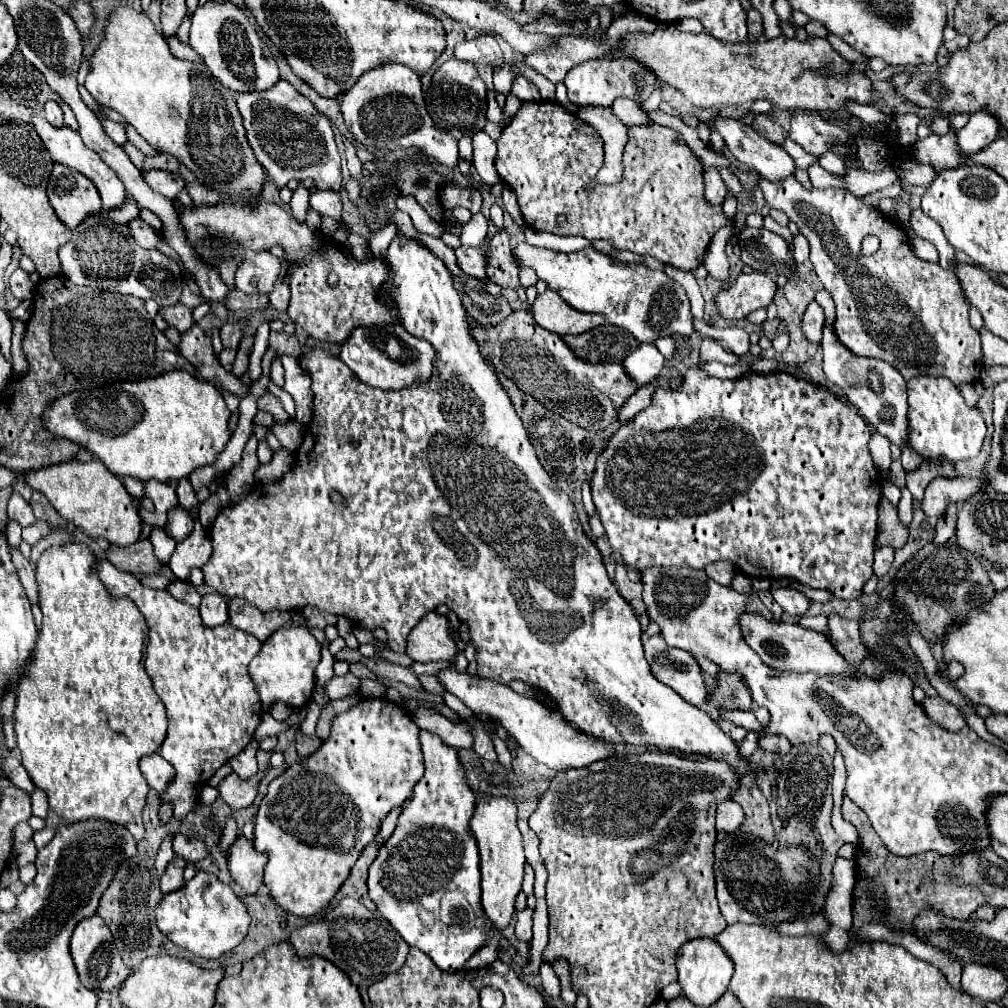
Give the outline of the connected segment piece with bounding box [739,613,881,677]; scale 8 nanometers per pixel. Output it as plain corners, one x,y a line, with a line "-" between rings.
741,613
739,617
739,627
743,631
743,639
747,641
747,645
761,657
761,661
765,661
769,667
773,669
781,669
781,671
795,671
795,673
817,673
817,675
845,675
845,673
853,673
857,675
859,671
863,671
865,675
877,675
881,671
881,667
877,667
879,663
871,663
865,661
861,667
849,667
845,665
845,661
839,657
839,653
829,645
827,637
823,633
811,631
811,629
803,629
797,623
783,623
783,621
767,621
765,617
757,615
757,613

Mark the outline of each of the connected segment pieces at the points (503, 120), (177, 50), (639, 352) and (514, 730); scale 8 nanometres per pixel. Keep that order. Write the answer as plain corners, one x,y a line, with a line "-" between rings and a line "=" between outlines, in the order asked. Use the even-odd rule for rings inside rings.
489,90
489,93
487,93
486,117
491,123
505,127
505,125
509,123
509,119
501,113
501,109
499,109
499,105
497,105
496,94
495,90
=
177,35
171,37
171,39
167,39
167,43
169,43
169,49
171,49
171,53
173,53
175,57
179,57
179,59
189,59
189,61
201,61
201,57
197,57
197,53
195,53
193,49
189,49
185,43
181,43
=
641,343
625,361
623,369
629,375
629,379
637,385
643,387
645,383
653,381
659,373
663,373
667,365
667,359
657,351
653,343
=
455,665
441,669
437,673
437,679
443,685
443,691
459,697
473,711
473,715
487,715
491,721
497,721
525,753
529,753
533,759
545,763
555,771
585,767
597,759
605,759
611,755
605,741
597,741
591,735
583,735
579,729
571,727
563,719
563,715
551,711
537,699
529,699
525,695
511,691
509,685
501,685
499,681
481,675
471,675
467,671
457,671

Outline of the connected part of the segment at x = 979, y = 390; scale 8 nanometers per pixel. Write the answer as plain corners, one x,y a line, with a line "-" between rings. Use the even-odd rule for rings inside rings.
971,383
960,386
959,391
961,391
961,395
963,395
967,405
975,407
984,391
984,387
980,383

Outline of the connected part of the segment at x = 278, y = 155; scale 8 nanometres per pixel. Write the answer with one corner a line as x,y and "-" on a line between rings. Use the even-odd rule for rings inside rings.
277,81
265,91
239,93
237,107
247,129
247,139
277,191
289,179
311,179
317,189
339,191
341,165
331,123
291,83

